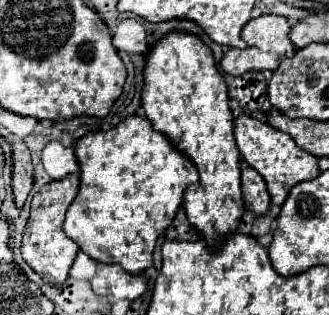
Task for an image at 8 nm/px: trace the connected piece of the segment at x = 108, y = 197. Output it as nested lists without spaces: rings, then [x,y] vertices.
[[[139,115],[127,117],[109,131],[81,137],[75,155],[81,165],[81,187],[67,209],[65,235],[93,261],[115,263],[135,275],[143,273],[153,265],[155,243],[173,223],[185,189],[199,181],[195,165]]]

